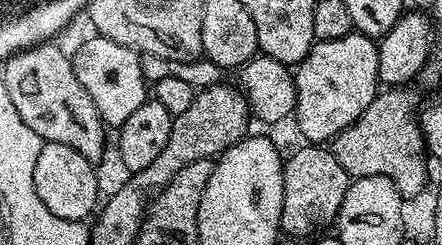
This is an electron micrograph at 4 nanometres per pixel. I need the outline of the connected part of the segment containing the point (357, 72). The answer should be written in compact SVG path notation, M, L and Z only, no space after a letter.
M351 32L340 40L315 41L308 56L299 62L293 75L293 113L307 143L329 143L341 130L357 122L359 116L380 93L378 48L375 39Z

